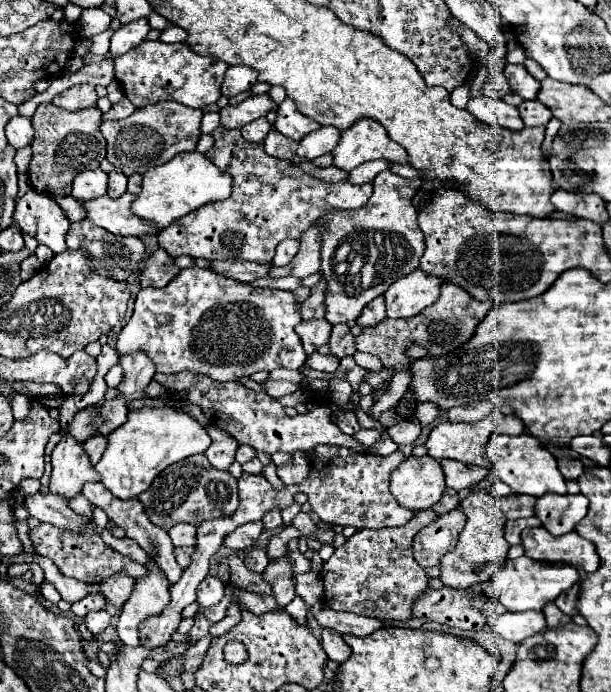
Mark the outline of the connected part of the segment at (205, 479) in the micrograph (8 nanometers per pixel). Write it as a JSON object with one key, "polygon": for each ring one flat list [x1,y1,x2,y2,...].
{"polygon":[[194,454,168,466,138,500,144,504,150,520,160,524,164,530,170,530,178,522,190,522,198,526,204,520,232,516,240,504,236,478,230,472,212,468,204,454]]}

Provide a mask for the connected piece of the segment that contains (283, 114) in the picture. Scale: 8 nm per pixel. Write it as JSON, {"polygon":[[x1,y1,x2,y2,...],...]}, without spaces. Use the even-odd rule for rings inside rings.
{"polygon":[[288,98,278,106,276,116,278,116,276,118,276,130,282,132,284,136,292,138,292,140,302,140,306,134,320,128,320,124,316,124,316,120,308,120,296,108,296,104,292,104,292,100,288,100]]}

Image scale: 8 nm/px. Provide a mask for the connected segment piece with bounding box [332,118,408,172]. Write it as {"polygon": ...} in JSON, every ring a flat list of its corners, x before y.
{"polygon":[[360,118,358,124,352,124,342,132,340,144,336,146,334,164,342,170,352,170,368,160,386,158,398,164,408,164,408,154,400,144,388,140,382,124,372,118]]}

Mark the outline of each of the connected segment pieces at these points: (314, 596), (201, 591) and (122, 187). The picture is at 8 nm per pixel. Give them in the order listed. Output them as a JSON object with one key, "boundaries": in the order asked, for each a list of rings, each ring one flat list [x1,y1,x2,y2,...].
{"boundaries":[[[316,572,296,574,295,582,296,594,306,602,308,608,312,608,316,602,320,602,324,598,324,588,322,588,320,574,316,574]],[[206,576,198,588,198,604,200,608,208,608,218,604,224,598,224,584,216,576]],[[112,170,110,174,108,174,108,196,110,198,118,198,118,196,122,196,124,192,126,192,126,176,124,174,120,174,118,170]]]}

